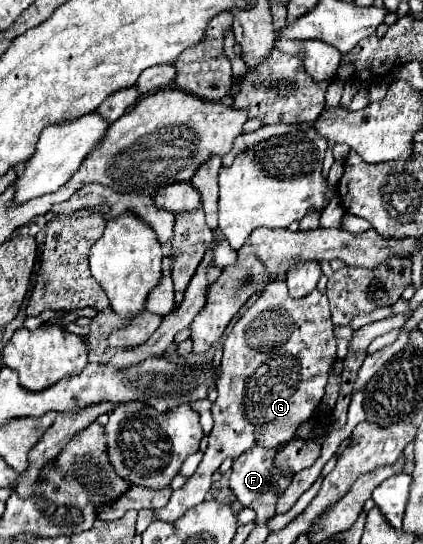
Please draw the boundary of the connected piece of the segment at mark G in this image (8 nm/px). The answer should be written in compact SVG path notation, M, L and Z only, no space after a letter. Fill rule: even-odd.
M279 279L267 281L259 299L239 317L239 321L231 327L231 331L225 339L221 377L217 383L219 397L211 407L215 425L209 435L209 445L203 455L203 461L199 463L199 467L191 475L191 479L181 489L173 491L165 509L153 511L155 521L173 523L185 511L199 505L211 487L213 471L219 469L219 465L227 457L237 459L241 453L245 453L253 447L273 449L273 447L279 447L279 445L291 441L295 437L297 427L305 419L309 419L313 415L313 411L319 407L323 393L325 393L329 373L331 373L331 367L335 361L337 361L337 337L333 333L333 323L329 317L329 301L327 301L326 292L314 289L303 298L293 299L287 293L285 281L279 281ZM277 349L281 349L283 355L291 355L291 357L279 357Z

